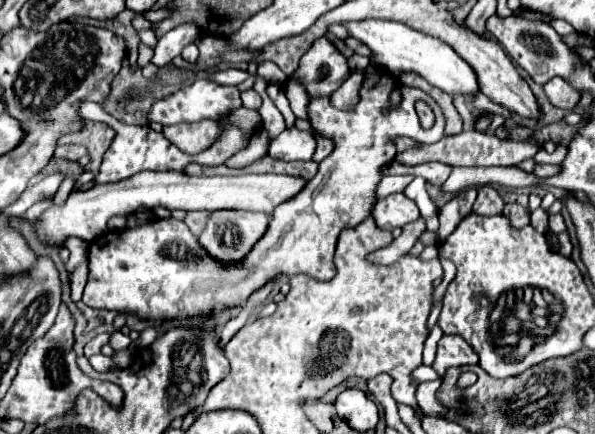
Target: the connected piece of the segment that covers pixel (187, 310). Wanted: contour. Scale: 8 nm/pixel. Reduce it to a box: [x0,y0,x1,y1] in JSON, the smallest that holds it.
[82,66,444,322]

